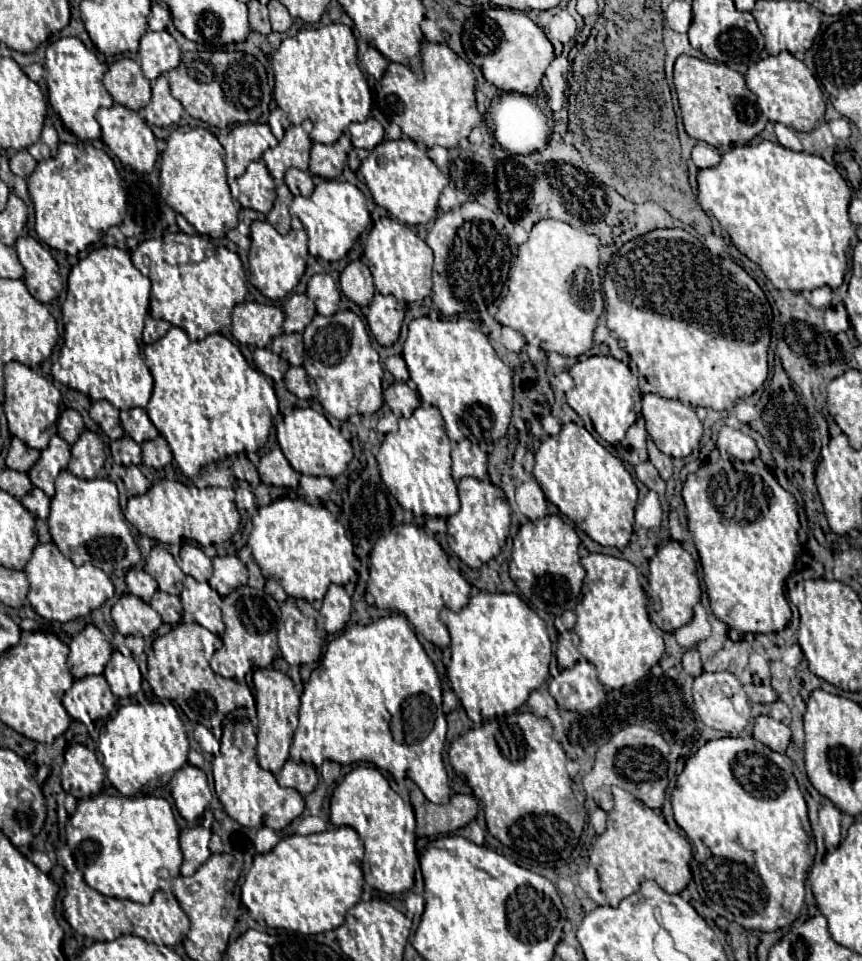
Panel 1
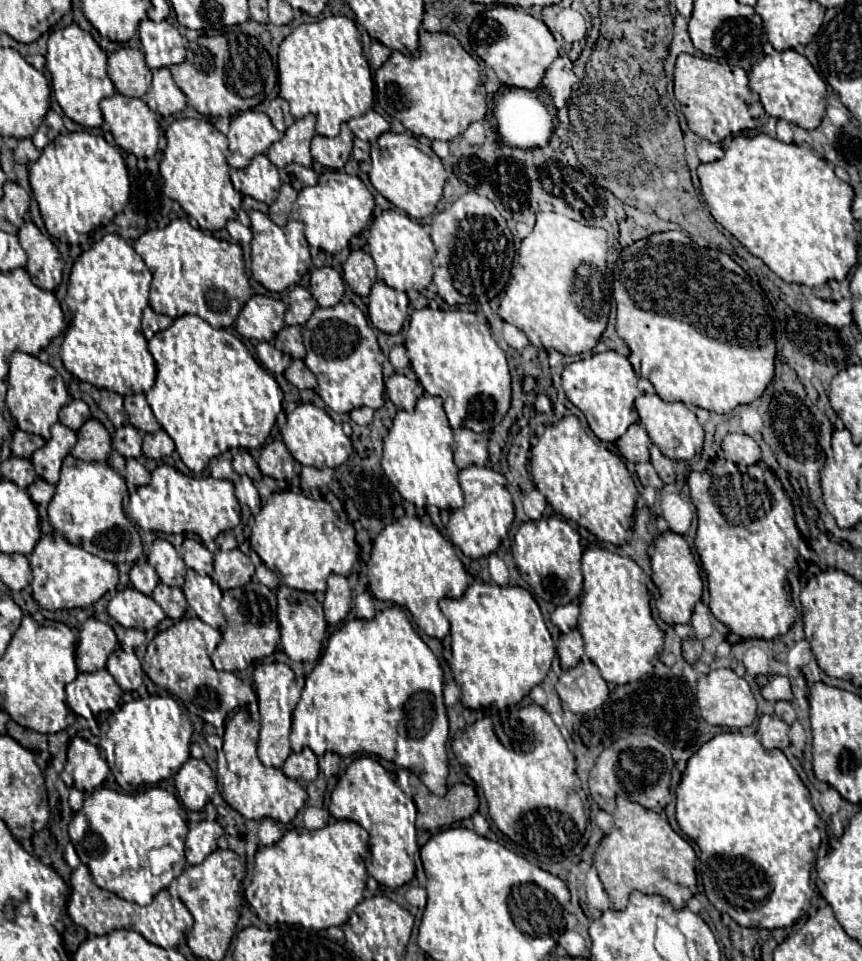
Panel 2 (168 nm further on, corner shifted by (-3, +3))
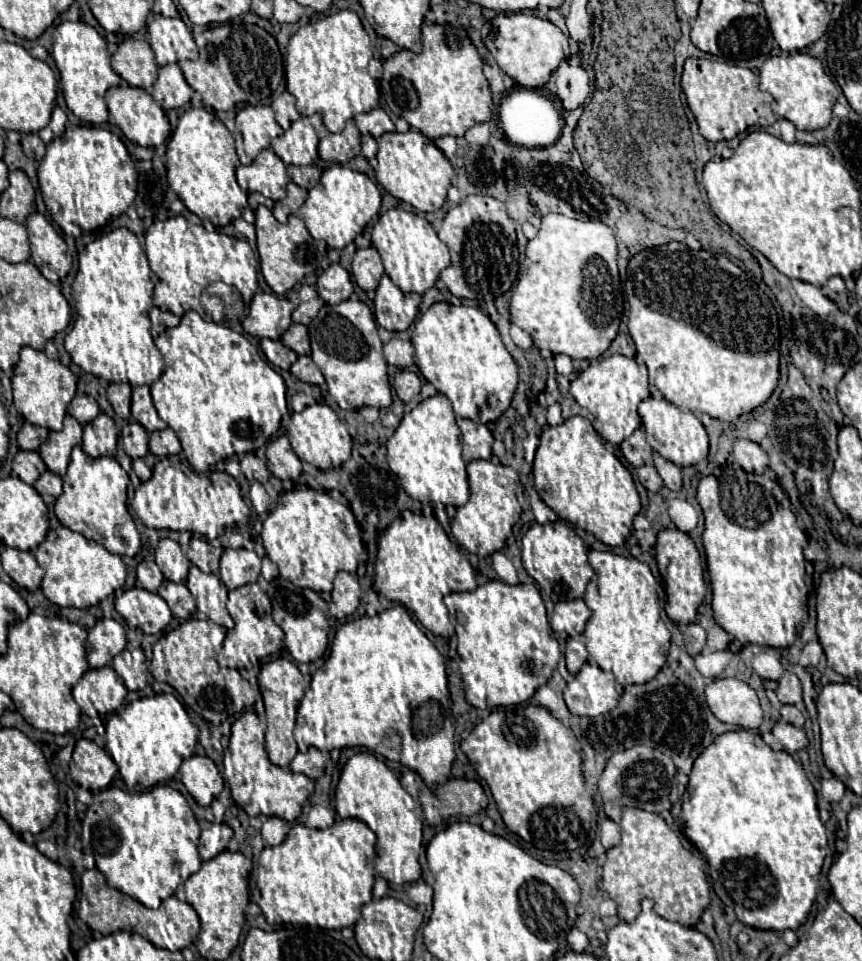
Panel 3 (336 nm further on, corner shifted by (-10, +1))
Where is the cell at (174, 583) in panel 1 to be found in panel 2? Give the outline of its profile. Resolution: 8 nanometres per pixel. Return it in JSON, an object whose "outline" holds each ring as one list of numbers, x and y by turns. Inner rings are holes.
{"outline":[[155,539,149,549,149,563,155,567,161,583,171,587,183,587,185,563,175,547,165,539]]}

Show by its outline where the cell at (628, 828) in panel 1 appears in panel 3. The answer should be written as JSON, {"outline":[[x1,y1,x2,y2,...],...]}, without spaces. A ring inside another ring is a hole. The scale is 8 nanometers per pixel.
{"outline":[[626,807,622,815,622,841,620,845,606,851,606,863,602,867,602,887,618,905,618,917,624,921,634,921,640,913,640,899,648,897,654,901,654,909,668,921,678,921,682,925,696,925,700,913,710,903,710,885,706,881,706,861,680,843,676,833,666,825,658,813,648,813,642,809]]}

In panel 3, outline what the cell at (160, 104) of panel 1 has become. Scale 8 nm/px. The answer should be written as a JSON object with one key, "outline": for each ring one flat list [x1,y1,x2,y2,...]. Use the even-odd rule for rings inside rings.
{"outline":[[176,63,160,67,152,97,164,111,184,107,186,103,190,103,192,95,194,95,194,91,186,83,186,79,184,79,184,75]]}

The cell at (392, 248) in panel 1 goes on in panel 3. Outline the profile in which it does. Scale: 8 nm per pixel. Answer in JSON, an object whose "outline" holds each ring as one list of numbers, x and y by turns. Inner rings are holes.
{"outline":[[390,209,384,215,380,215,378,223,373,226,371,232,372,246,382,257,386,275,404,291,404,293,426,293,434,287,438,273,450,265,450,253,448,247,438,239,432,225,404,209]]}

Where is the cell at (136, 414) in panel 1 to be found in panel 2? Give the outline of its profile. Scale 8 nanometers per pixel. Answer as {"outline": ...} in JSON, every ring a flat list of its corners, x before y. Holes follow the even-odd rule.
{"outline":[[143,393,125,395,125,411,129,415,131,425,135,425,135,429,139,429,143,433,153,433,153,431,161,429,161,425,157,423,151,407,147,405]]}

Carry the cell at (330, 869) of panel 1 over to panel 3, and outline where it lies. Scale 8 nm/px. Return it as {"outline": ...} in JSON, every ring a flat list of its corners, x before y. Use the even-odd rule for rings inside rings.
{"outline":[[338,819,328,829,294,825,278,847,264,847,258,859,259,905,272,926,304,925,321,929,354,927,362,905,372,901,377,837,358,819]]}

